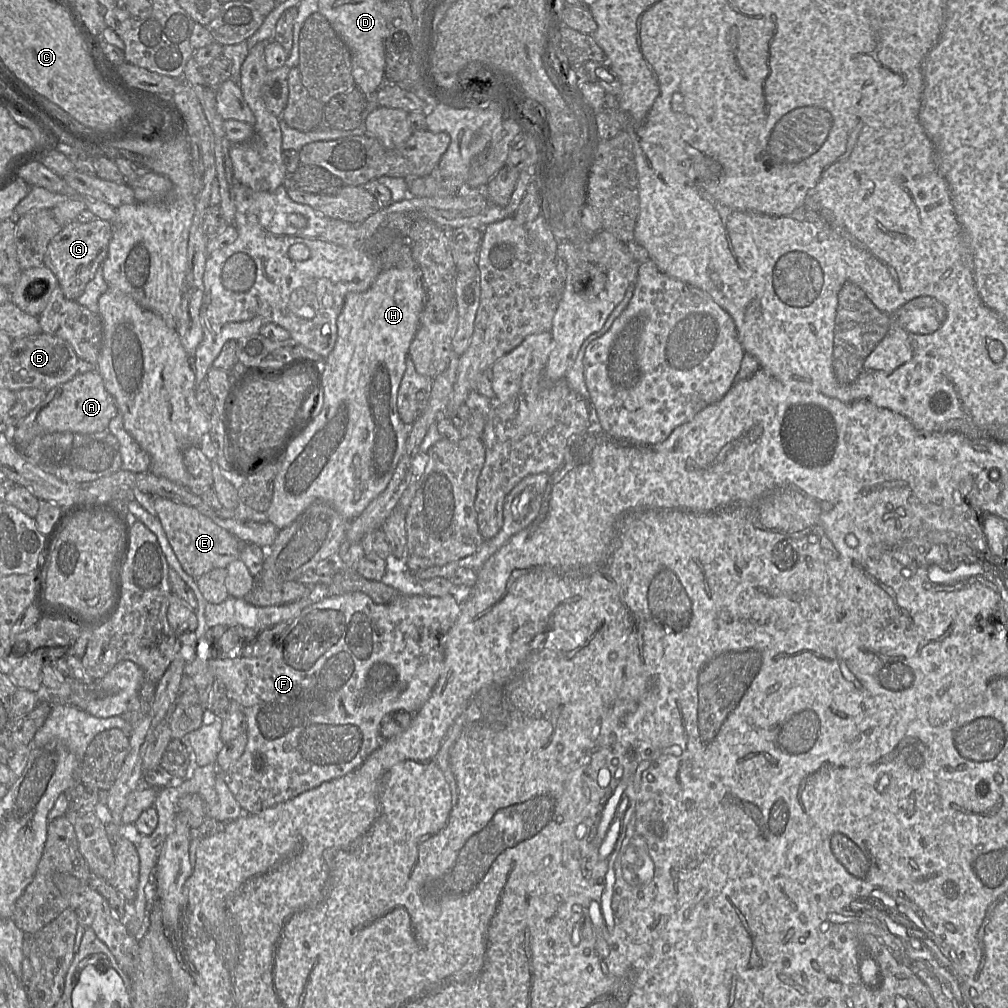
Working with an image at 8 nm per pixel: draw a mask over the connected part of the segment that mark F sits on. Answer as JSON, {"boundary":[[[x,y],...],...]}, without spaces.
{"boundary":[[[348,592],[343,594],[337,594],[337,595],[326,597],[323,600],[311,604],[307,606],[305,609],[303,609],[302,612],[296,618],[294,618],[291,622],[289,622],[288,626],[286,627],[280,638],[273,644],[269,652],[264,656],[261,657],[240,656],[236,658],[218,657],[218,658],[211,658],[210,660],[208,660],[207,662],[208,668],[214,675],[214,678],[219,679],[224,683],[226,687],[227,697],[230,700],[235,700],[241,706],[242,711],[245,714],[247,720],[246,733],[248,740],[245,750],[241,755],[241,757],[237,761],[235,761],[226,772],[219,773],[216,776],[215,789],[217,792],[217,802],[212,807],[206,806],[206,816],[209,819],[219,823],[227,823],[229,821],[238,819],[243,814],[258,814],[264,810],[273,808],[281,803],[290,801],[291,799],[297,797],[298,795],[306,791],[312,790],[324,783],[346,776],[351,772],[353,772],[354,770],[356,770],[357,768],[359,768],[372,754],[374,754],[382,746],[383,739],[380,735],[380,727],[382,721],[385,718],[396,712],[409,712],[414,714],[418,712],[430,698],[433,689],[439,680],[441,671],[443,669],[444,657],[445,657],[444,648],[445,648],[447,635],[451,630],[451,628],[456,623],[460,615],[460,612],[461,612],[461,606],[452,595],[433,597],[433,596],[413,596],[413,595],[400,594],[394,600],[392,600],[387,604],[378,604],[375,603],[368,595],[361,592]]]}

